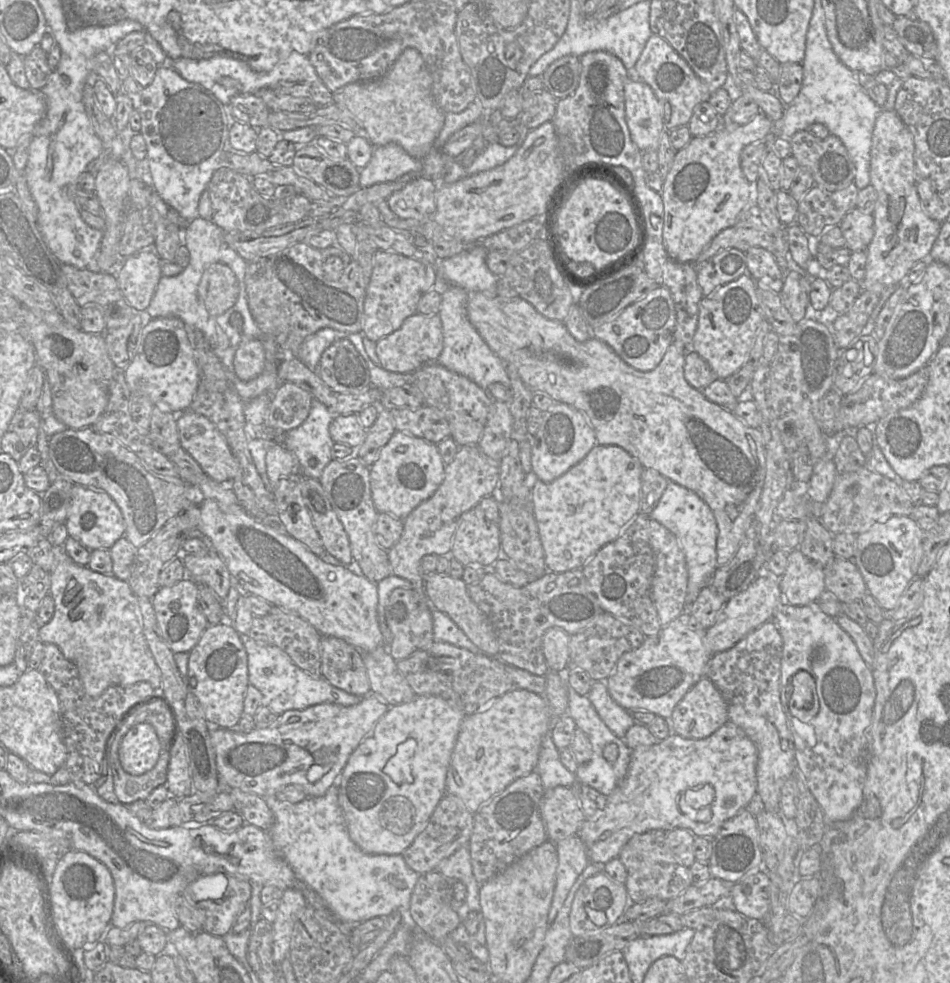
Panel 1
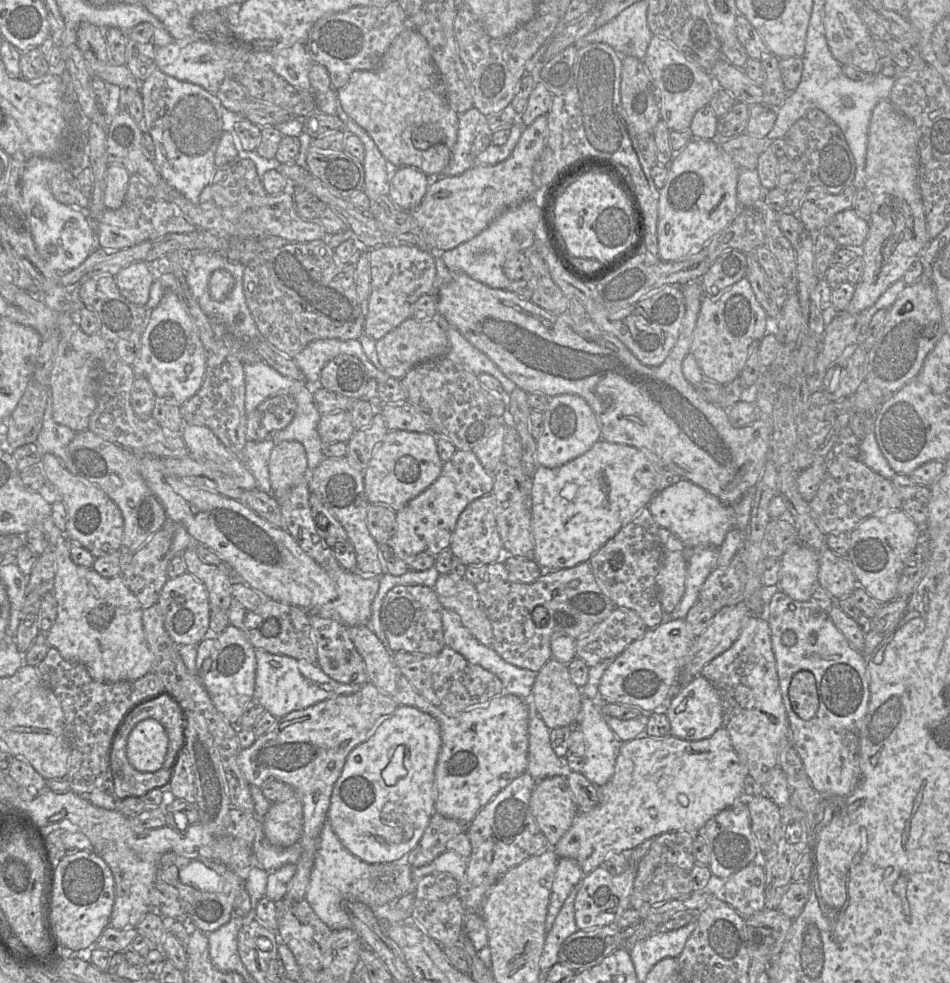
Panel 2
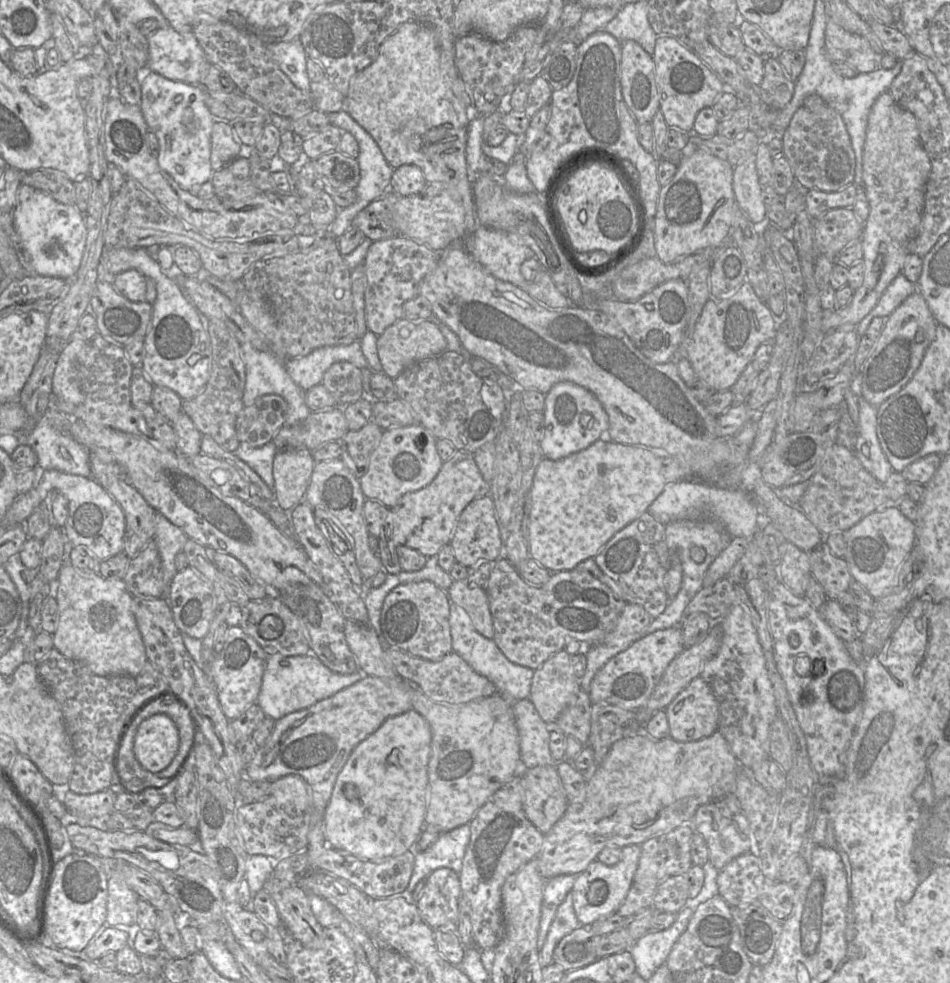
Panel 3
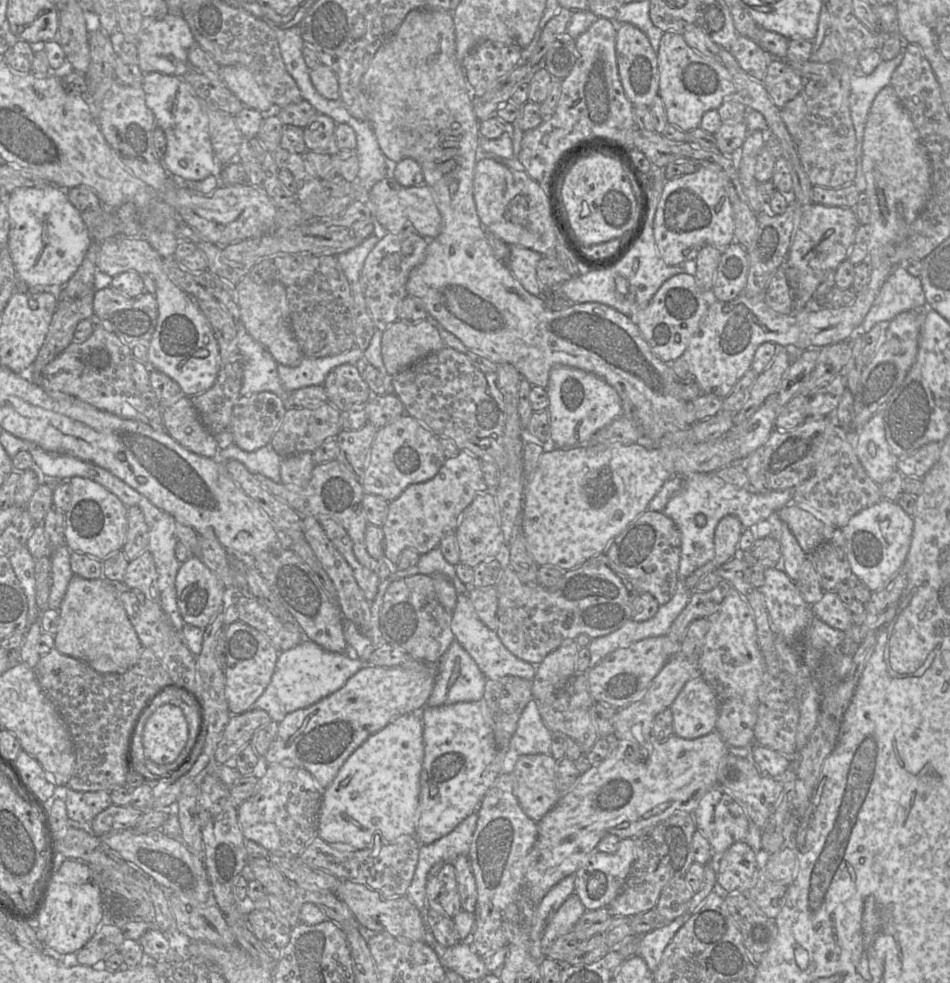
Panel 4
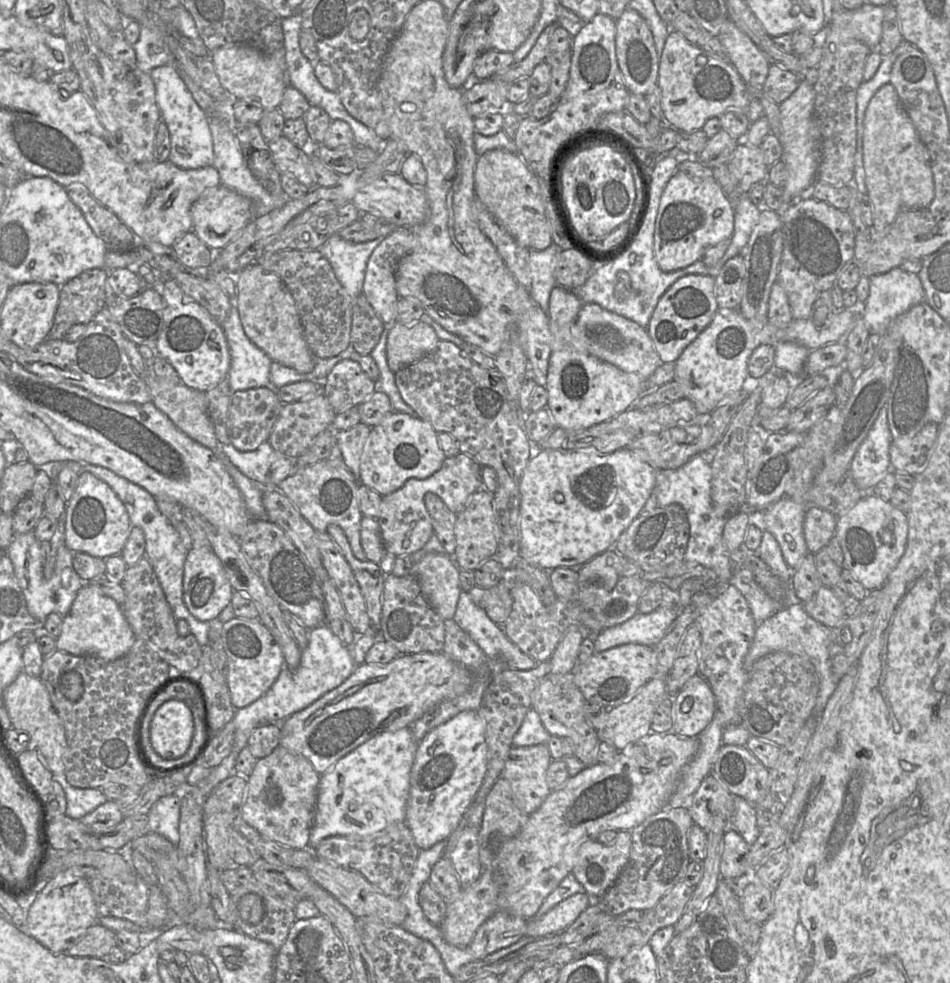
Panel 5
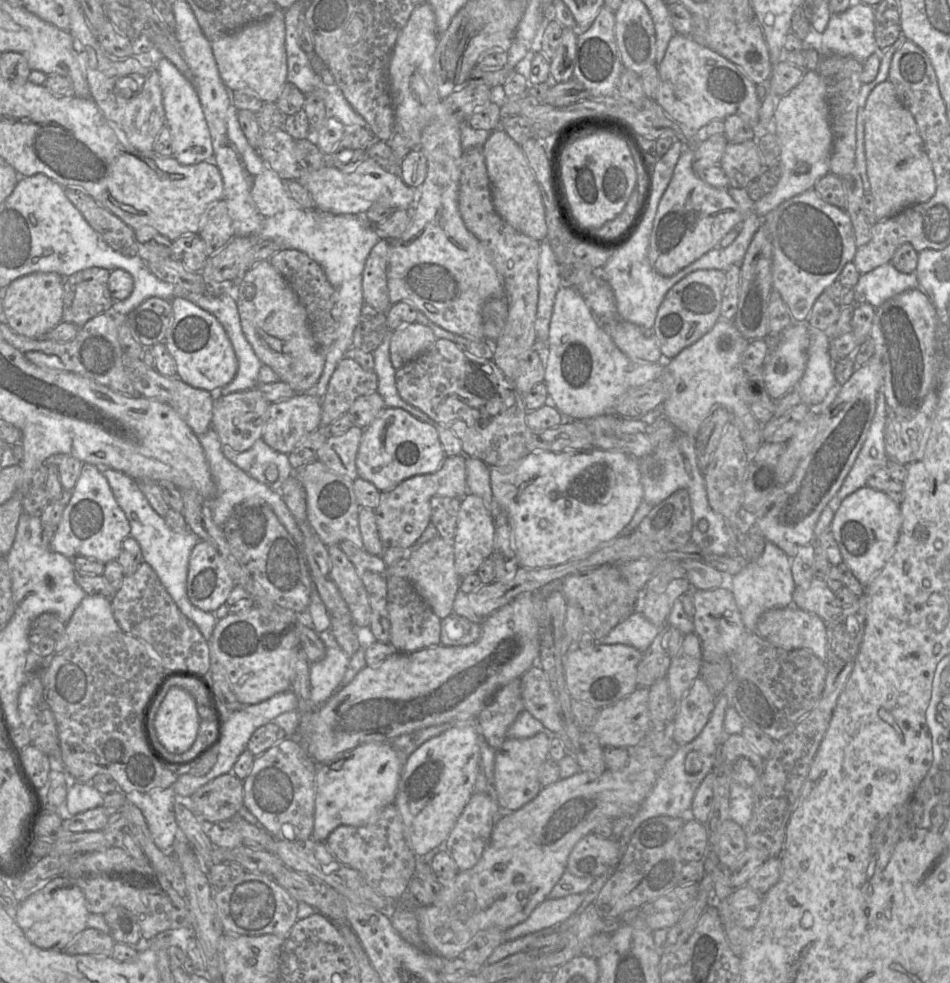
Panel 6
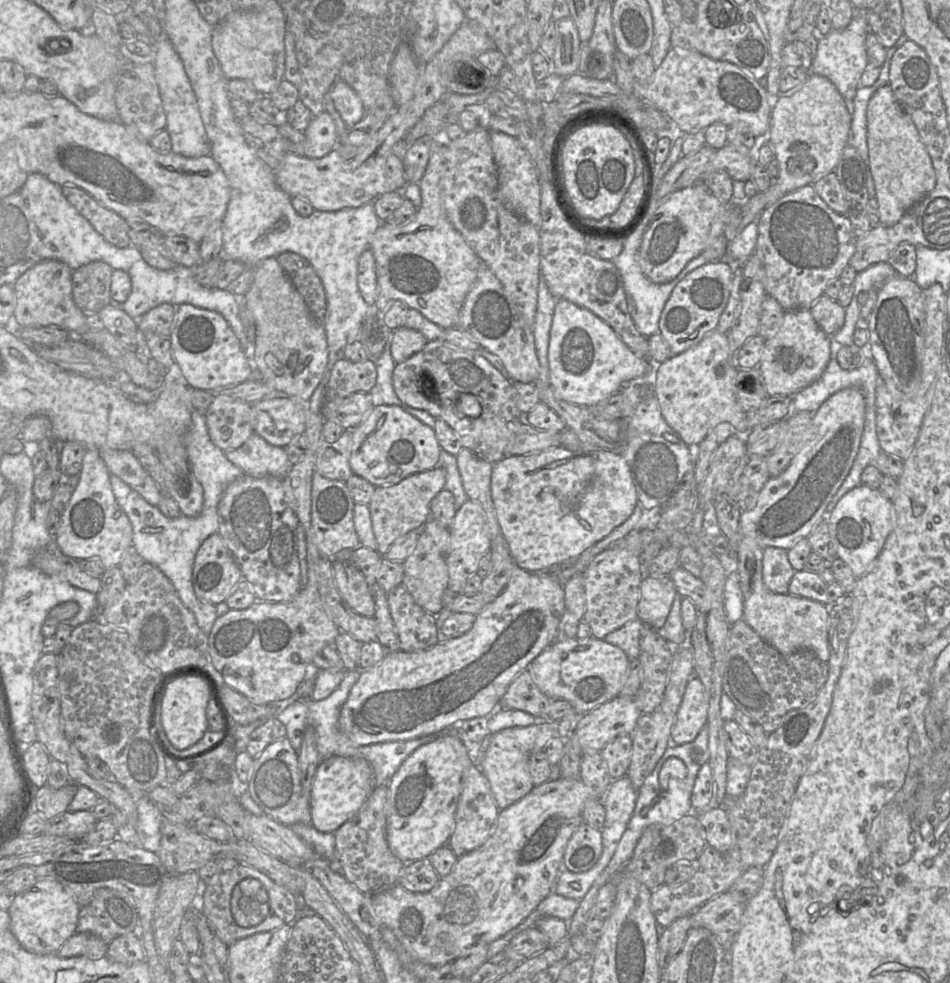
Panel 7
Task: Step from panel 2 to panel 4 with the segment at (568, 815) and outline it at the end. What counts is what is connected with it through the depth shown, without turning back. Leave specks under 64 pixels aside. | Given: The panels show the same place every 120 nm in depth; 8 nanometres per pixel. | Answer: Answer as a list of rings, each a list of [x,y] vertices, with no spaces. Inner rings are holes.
[[[520,755],[513,770],[515,776],[515,795],[526,815],[539,822],[559,801],[561,793],[556,787],[558,760],[552,755]]]

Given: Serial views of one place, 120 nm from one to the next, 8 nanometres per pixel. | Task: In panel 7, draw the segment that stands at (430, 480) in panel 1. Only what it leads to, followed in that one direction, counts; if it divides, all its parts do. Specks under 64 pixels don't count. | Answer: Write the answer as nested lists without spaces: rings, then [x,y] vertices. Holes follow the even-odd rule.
[[[376,404],[367,413],[363,421],[352,429],[350,467],[356,474],[373,486],[390,486],[406,477],[435,468],[439,463],[441,447],[435,430],[423,423],[398,405]]]

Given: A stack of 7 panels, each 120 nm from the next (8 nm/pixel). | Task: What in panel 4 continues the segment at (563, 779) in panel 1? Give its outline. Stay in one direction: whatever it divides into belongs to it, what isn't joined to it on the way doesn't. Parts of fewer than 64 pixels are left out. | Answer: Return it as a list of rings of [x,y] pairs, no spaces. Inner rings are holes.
[[[531,699],[519,718],[511,747],[520,755],[552,755],[551,739],[552,732],[543,722],[539,703],[536,699]]]

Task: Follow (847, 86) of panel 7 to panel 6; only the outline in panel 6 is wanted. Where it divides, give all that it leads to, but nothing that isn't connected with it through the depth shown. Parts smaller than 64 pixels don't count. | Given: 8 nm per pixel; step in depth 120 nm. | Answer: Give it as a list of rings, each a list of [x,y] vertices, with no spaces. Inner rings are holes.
[[[853,2],[842,13],[832,13],[821,34],[821,56],[851,56],[863,64],[873,53],[881,52],[875,39],[874,7],[862,2]]]

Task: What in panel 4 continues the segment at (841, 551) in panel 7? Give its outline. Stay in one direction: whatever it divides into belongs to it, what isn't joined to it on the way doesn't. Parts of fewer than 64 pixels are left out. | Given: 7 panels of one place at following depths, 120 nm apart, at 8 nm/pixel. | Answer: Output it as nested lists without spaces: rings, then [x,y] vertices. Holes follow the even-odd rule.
[[[881,499],[851,517],[842,532],[851,572],[875,592],[904,566],[913,540],[914,519],[896,501]]]

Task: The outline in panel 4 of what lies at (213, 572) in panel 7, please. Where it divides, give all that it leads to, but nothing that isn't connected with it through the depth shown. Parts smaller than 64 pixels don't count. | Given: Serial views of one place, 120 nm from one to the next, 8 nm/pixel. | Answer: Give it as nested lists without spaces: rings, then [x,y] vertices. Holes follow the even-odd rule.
[[[191,555],[181,563],[175,586],[183,621],[205,630],[223,608],[222,581],[197,556]]]

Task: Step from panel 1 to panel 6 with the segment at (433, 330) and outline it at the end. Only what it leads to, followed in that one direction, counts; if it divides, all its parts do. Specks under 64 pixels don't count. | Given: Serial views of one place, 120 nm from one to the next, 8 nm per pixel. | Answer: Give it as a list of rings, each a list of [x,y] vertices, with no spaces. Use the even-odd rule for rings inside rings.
[[[414,322],[393,330],[390,358],[397,370],[429,349],[436,341],[430,327]]]

